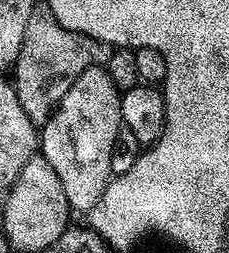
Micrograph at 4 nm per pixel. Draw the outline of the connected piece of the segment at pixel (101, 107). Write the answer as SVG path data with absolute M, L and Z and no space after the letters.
M107 66L86 69L86 73L82 73L82 77L78 77L70 89L66 89L66 97L62 97L39 132L39 154L44 155L54 168L54 173L58 173L58 181L62 181L66 201L73 212L87 213L94 209L94 205L98 205L98 197L102 197L108 180L113 176L110 153L114 153L114 141L122 126L121 94Z

